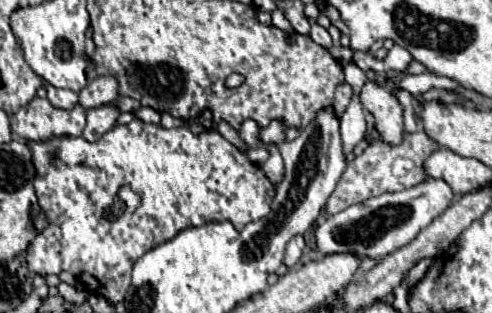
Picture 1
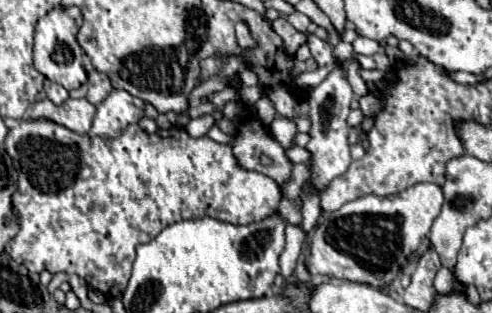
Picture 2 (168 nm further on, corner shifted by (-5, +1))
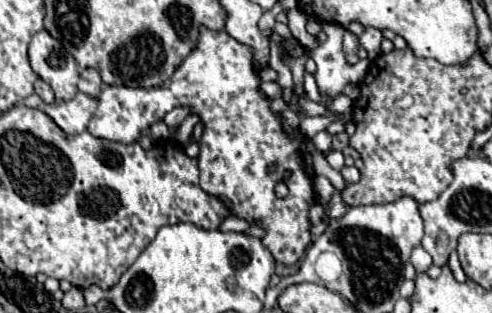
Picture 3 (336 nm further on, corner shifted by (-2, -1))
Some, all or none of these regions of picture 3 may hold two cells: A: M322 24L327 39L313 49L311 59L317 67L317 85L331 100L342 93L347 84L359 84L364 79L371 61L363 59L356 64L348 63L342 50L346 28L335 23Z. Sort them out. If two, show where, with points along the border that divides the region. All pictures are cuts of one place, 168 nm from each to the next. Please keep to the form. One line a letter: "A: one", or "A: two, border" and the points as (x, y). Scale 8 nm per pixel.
A: one

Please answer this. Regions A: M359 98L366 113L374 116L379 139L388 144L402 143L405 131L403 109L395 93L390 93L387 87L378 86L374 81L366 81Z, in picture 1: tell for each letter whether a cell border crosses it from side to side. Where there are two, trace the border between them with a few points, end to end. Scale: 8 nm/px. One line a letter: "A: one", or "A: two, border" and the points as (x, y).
A: one

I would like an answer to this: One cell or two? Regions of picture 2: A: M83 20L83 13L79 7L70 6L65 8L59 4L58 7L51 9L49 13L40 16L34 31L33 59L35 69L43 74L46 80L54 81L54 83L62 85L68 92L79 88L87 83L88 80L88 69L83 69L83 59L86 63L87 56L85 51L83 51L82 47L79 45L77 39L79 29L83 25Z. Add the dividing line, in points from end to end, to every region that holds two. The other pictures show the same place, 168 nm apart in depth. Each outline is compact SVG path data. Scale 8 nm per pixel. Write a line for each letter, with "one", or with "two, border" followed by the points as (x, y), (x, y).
A: one

